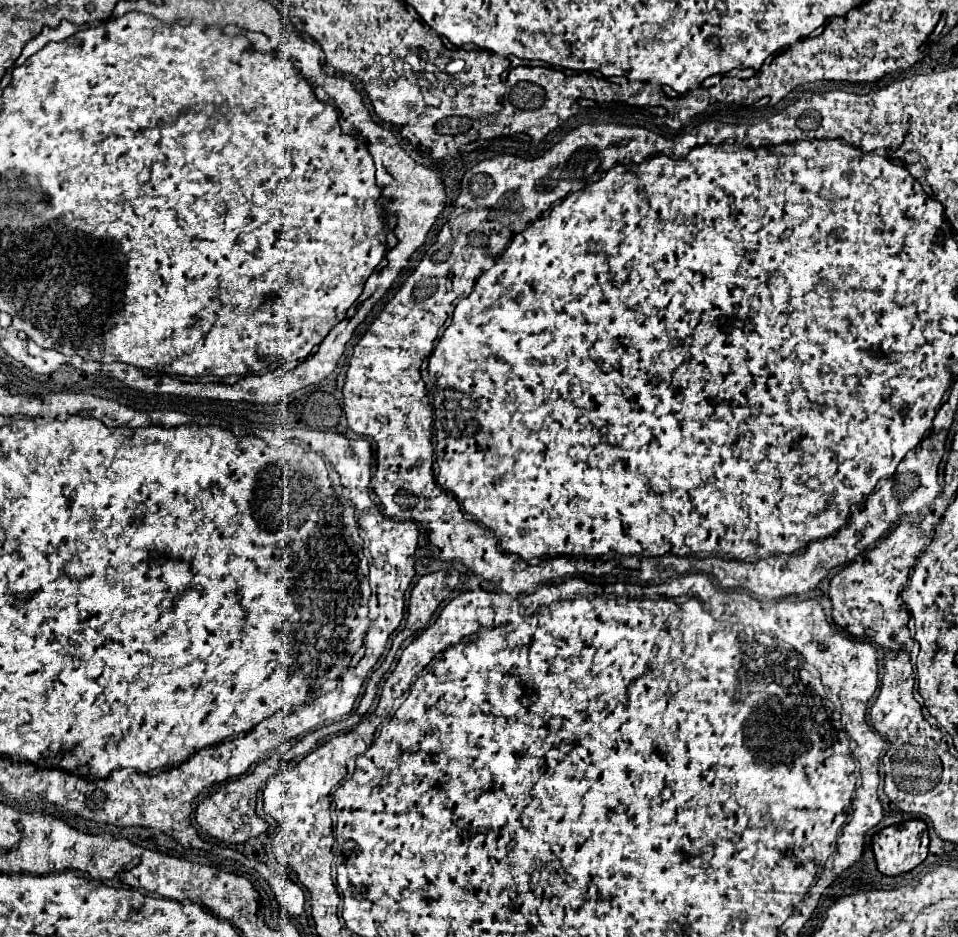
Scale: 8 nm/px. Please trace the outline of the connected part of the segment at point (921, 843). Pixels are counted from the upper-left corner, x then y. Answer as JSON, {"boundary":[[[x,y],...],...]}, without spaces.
{"boundary":[[[912,818],[902,824],[886,826],[872,836],[878,870],[896,876],[916,868],[928,854],[928,830],[924,820]]]}

